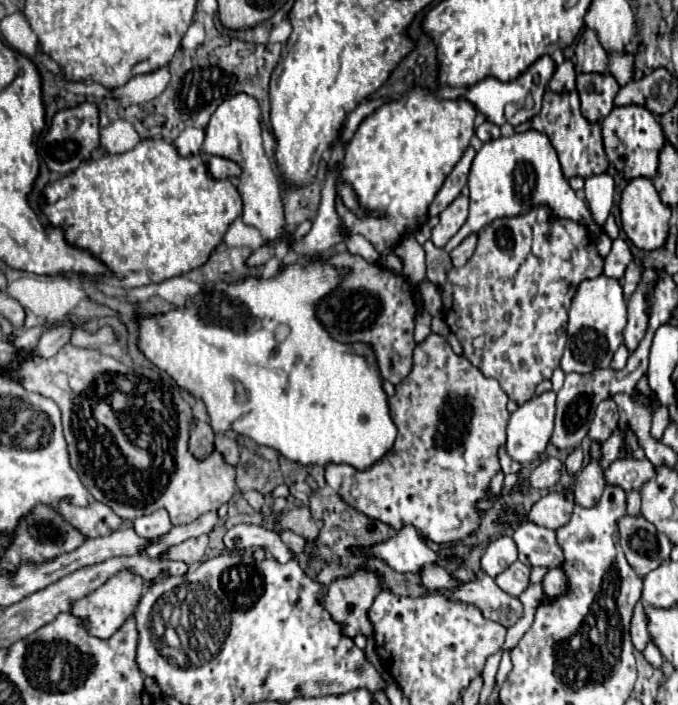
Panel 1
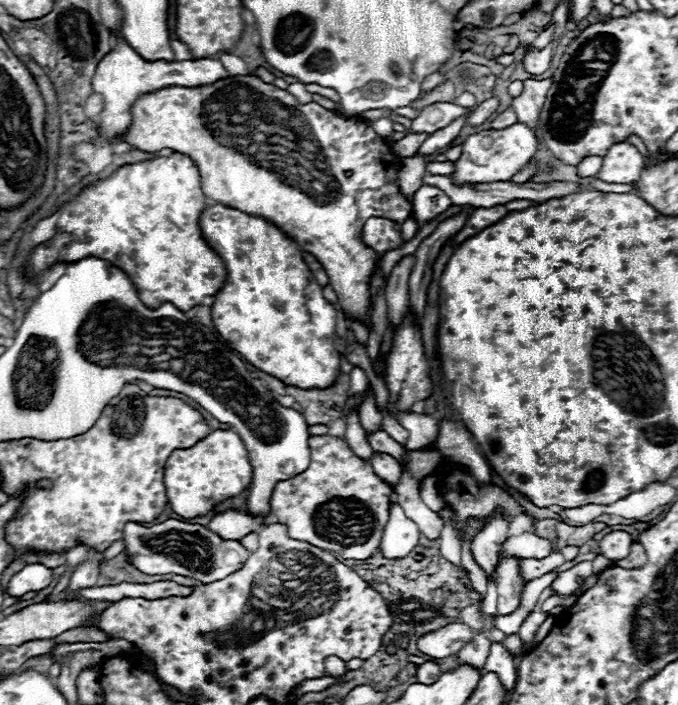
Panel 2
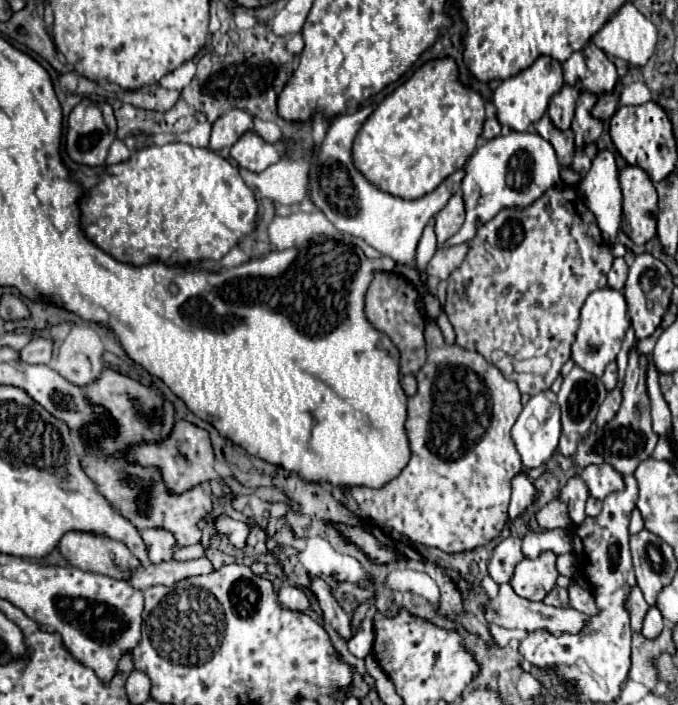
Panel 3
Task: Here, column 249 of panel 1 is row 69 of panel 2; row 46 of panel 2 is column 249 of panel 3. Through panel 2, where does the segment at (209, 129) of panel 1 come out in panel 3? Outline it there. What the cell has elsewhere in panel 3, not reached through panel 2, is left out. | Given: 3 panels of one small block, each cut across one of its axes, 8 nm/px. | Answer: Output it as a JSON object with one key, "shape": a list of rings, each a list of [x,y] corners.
{"shape":[[[232,108],[212,124],[210,148],[212,150],[230,148],[232,144],[236,144],[236,140],[240,140],[242,134],[246,134],[250,130],[254,130],[252,116],[246,110]]]}

